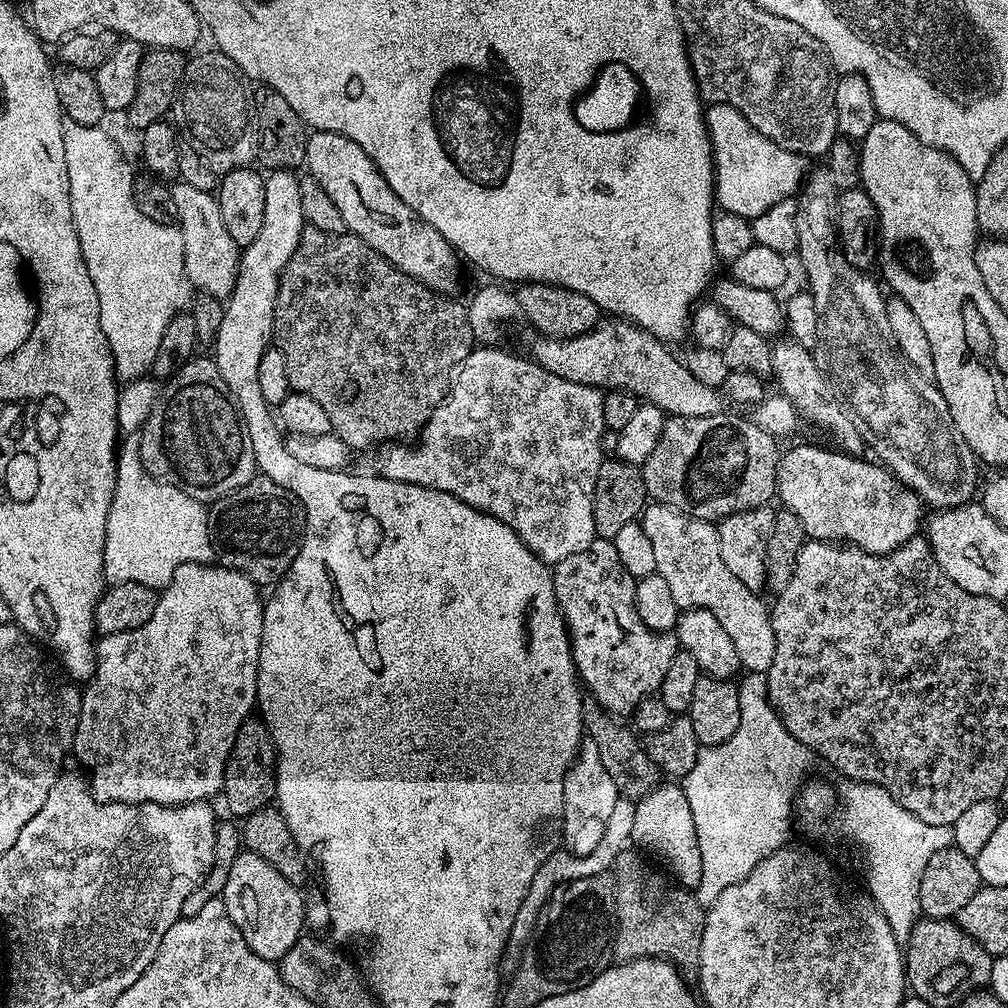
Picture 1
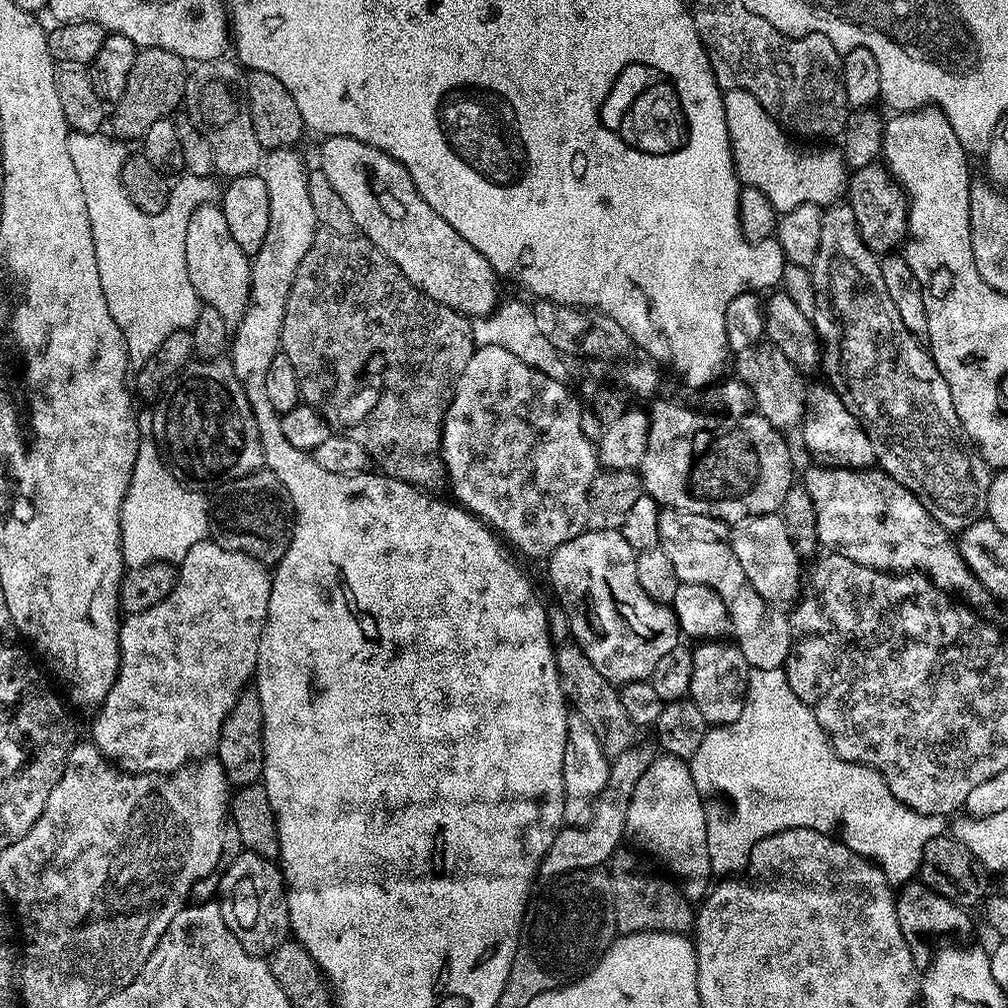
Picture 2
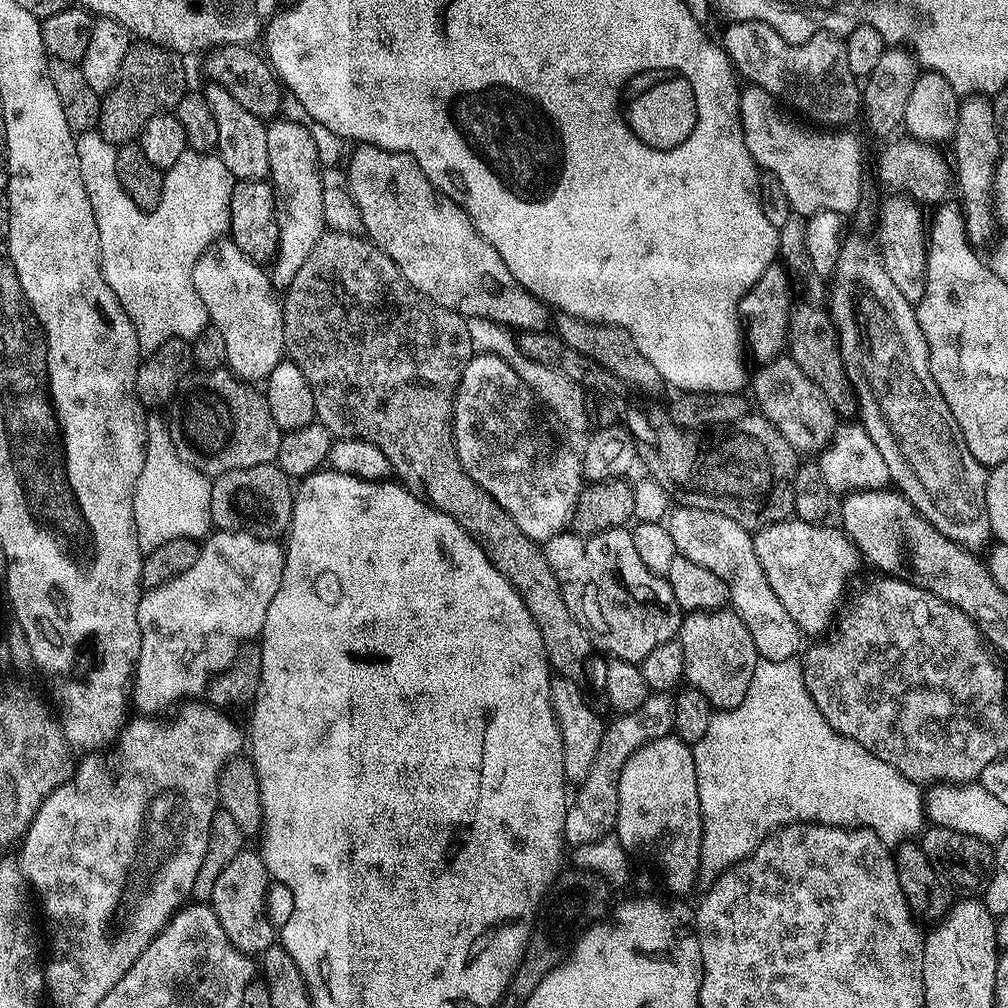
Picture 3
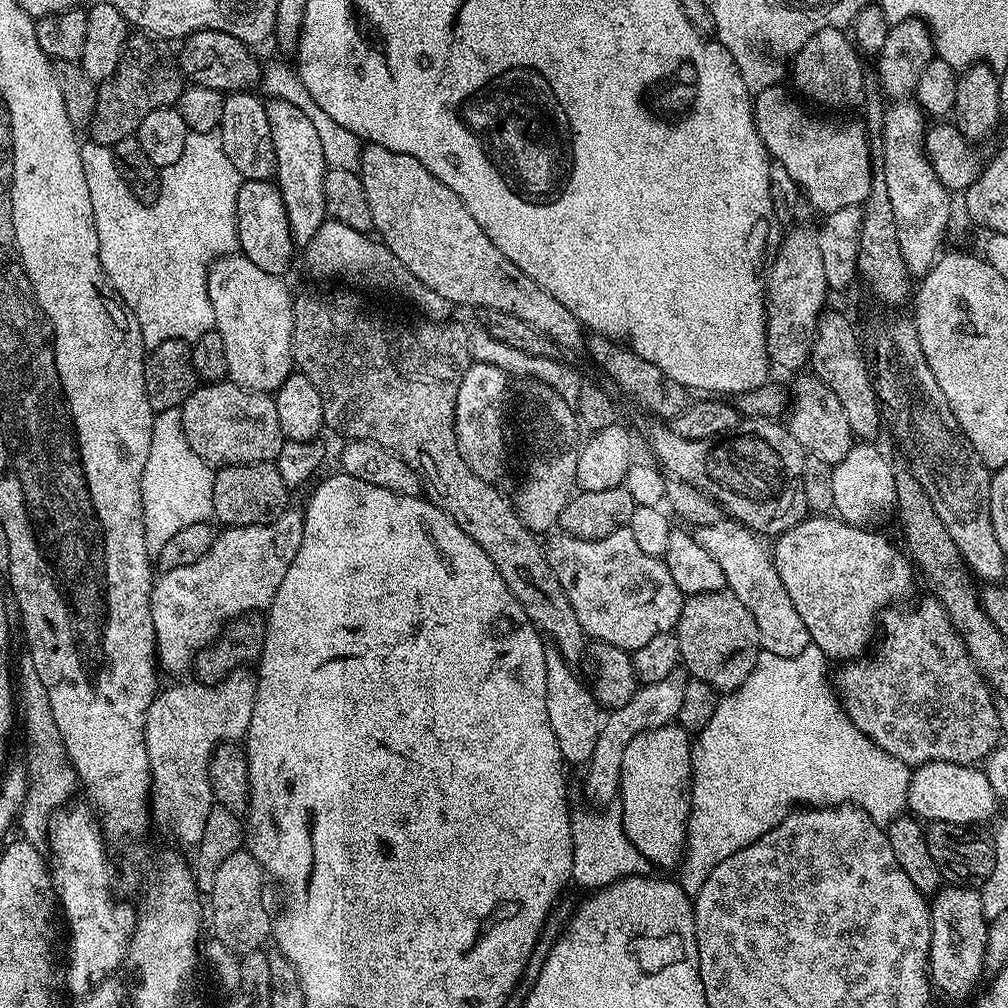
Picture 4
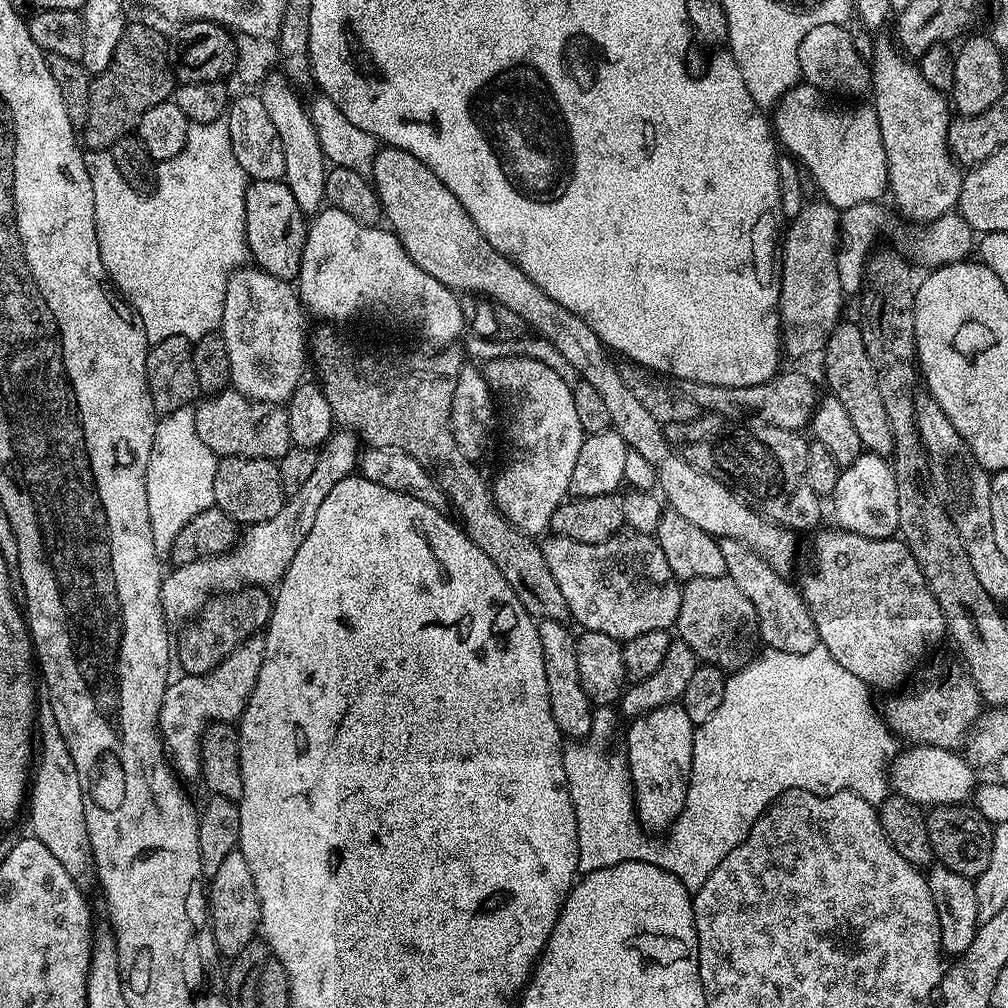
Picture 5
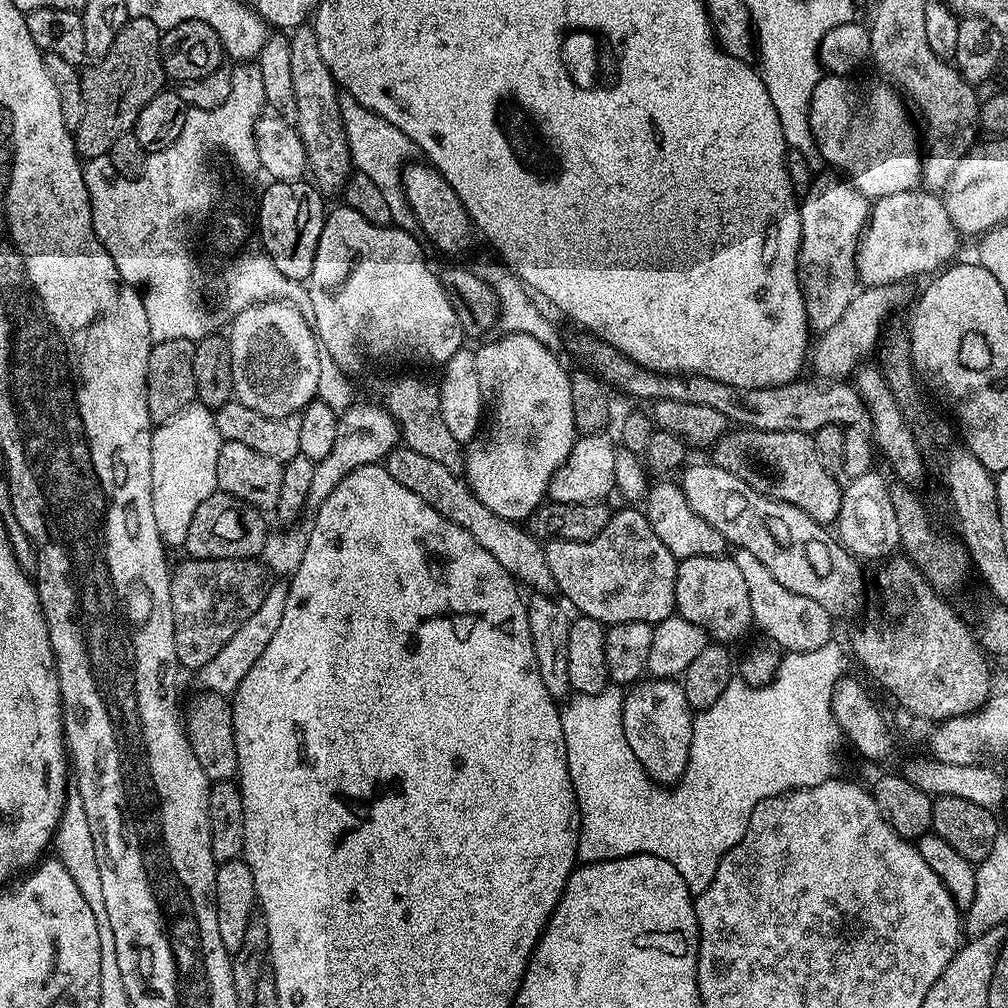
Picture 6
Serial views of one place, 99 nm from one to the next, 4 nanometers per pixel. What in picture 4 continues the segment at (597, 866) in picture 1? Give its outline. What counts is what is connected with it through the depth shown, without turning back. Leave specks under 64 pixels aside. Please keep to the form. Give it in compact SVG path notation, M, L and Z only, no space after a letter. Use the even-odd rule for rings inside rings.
M675 670L666 674L662 682L640 684L634 698L626 702L626 706L611 709L603 717L598 734L598 743L594 746L594 754L588 760L584 776L584 792L592 800L608 800L617 795L620 787L620 771L622 770L622 754L626 746L638 734L648 732L651 728L661 728L664 724L676 720L678 710L682 710L682 690L686 690L689 677L683 671Z

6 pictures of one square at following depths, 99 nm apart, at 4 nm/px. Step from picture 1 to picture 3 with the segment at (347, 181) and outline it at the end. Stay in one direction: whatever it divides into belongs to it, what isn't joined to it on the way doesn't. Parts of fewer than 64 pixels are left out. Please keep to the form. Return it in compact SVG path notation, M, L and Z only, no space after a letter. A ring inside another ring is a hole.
M357 143L356 148L346 160L346 171L348 173L348 185L350 186L350 194L354 194L354 202L358 206L358 210L362 214L362 222L367 239L380 247L383 252L392 259L402 270L402 274L406 278L406 282L410 282L410 286L414 286L414 290L421 292L426 298L436 301L443 308L449 308L458 313L459 316L469 317L477 316L478 318L486 318L493 320L496 324L507 326L512 330L520 332L543 332L550 324L550 308L544 301L538 299L537 296L531 296L524 287L514 278L514 274L510 274L510 270L506 270L506 262L502 262L502 258L498 254L498 250L494 250L494 246L490 246L490 242L486 242L486 238L482 238L477 232L472 219L465 214L463 208L454 203L450 198L446 198L426 178L426 174L422 174L422 170L418 166L418 162L414 162L414 158L410 158L405 152L388 152L384 148L379 148L376 144Z

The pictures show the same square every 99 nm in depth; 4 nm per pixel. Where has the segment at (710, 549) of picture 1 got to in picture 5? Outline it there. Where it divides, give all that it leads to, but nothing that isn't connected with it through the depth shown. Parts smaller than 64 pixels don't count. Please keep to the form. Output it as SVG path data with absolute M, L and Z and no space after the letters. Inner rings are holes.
M720 540L722 558L726 558L726 570L728 576L750 598L750 602L756 611L758 636L769 648L786 650L790 654L806 654L818 646L816 626L814 618L808 609L808 603L804 600L801 589L792 584L787 584L785 577L776 572L765 560L758 558L754 550L747 548L737 540Z

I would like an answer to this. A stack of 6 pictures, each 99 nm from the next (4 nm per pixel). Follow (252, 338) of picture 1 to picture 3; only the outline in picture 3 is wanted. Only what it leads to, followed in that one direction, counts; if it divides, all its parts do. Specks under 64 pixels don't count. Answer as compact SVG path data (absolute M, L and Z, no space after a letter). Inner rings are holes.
M276 118L267 125L266 154L268 155L268 176L274 194L274 214L278 226L276 254L270 264L270 279L273 289L287 290L294 282L294 274L302 267L302 262L314 250L314 242L325 232L322 214L322 166L316 160L318 150L314 150L314 140L310 138L305 125Z

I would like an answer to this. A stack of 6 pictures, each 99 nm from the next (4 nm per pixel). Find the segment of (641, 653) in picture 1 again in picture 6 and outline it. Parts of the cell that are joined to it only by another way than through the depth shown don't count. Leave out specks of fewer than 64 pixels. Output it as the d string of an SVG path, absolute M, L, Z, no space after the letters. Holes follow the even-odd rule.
M624 506L624 509L613 511L606 522L606 530L593 540L574 542L573 540L549 540L544 544L546 562L554 578L559 595L569 600L581 616L589 616L605 626L625 624L626 622L646 622L650 625L662 623L665 618L676 612L676 557L662 546L658 534L650 526L647 515L639 507Z

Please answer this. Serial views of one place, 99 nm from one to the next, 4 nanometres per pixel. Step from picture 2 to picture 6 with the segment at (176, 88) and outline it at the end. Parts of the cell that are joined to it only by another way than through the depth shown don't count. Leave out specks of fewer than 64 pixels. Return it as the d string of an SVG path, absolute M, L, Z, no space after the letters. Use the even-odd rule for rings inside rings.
M133 16L124 23L122 30L118 30L118 38L114 38L114 46L110 46L105 56L83 69L80 81L86 114L82 114L82 122L74 130L77 156L85 161L107 156L122 134L135 129L142 106L165 91L164 63L160 61L161 39L162 30L154 26L150 18Z

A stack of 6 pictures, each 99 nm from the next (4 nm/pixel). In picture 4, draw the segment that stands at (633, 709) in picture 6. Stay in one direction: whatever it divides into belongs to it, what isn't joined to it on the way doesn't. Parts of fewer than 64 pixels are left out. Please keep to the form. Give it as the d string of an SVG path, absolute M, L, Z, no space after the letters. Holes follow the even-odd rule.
M673 722L638 734L622 754L618 807L624 819L624 832L649 865L655 867L657 864L660 868L676 870L684 859L684 847L688 845L688 815L692 809L692 745L688 731Z

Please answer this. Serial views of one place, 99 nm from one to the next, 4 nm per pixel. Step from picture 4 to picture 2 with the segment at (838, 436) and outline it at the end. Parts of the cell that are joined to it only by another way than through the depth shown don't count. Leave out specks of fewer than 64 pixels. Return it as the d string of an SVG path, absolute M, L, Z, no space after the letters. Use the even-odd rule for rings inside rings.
M761 342L743 357L740 364L739 379L746 381L750 390L754 390L756 399L756 412L765 416L775 428L789 430L799 429L804 423L809 402L809 385L804 385L805 373L778 350L771 342Z

